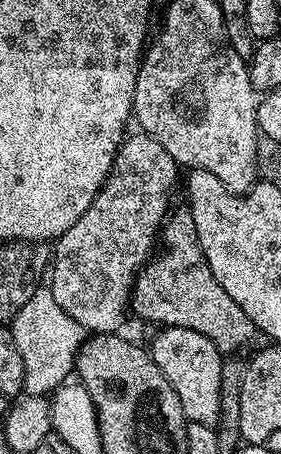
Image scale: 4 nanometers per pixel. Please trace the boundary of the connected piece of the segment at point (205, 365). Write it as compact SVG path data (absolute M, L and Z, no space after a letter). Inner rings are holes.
M174 325L162 328L151 344L153 362L163 371L167 383L175 387L179 403L183 407L186 422L194 421L216 426L219 419L219 375L223 355L199 331L191 331Z

